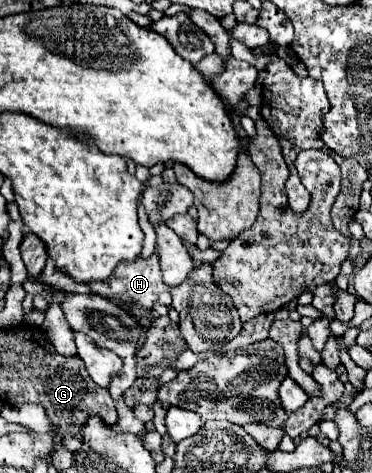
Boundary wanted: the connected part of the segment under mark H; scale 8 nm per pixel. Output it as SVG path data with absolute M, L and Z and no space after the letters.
M153 253L151 259L137 259L135 263L121 263L115 269L115 275L107 283L91 283L91 291L121 305L139 305L147 311L153 311L153 305L159 301L159 295L169 287L161 279L159 259Z

